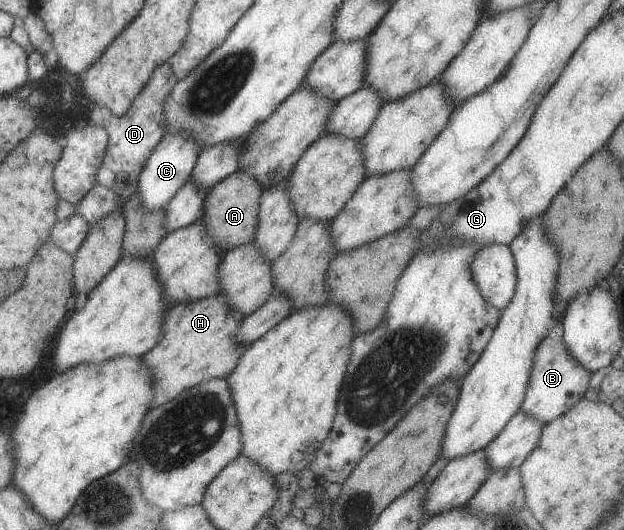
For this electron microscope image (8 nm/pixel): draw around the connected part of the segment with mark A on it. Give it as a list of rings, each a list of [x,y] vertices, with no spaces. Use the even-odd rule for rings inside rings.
[[[239,170],[233,175],[225,177],[223,181],[219,181],[209,191],[207,199],[205,199],[205,207],[203,207],[203,219],[200,222],[207,229],[211,243],[215,243],[215,247],[222,254],[254,241],[259,201],[261,201],[263,191],[263,187],[259,187],[259,181],[253,175]]]

